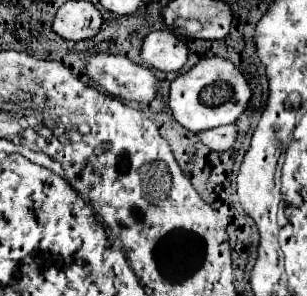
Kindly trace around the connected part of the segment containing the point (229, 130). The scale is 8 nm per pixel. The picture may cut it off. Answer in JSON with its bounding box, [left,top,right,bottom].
[198,125,238,151]

